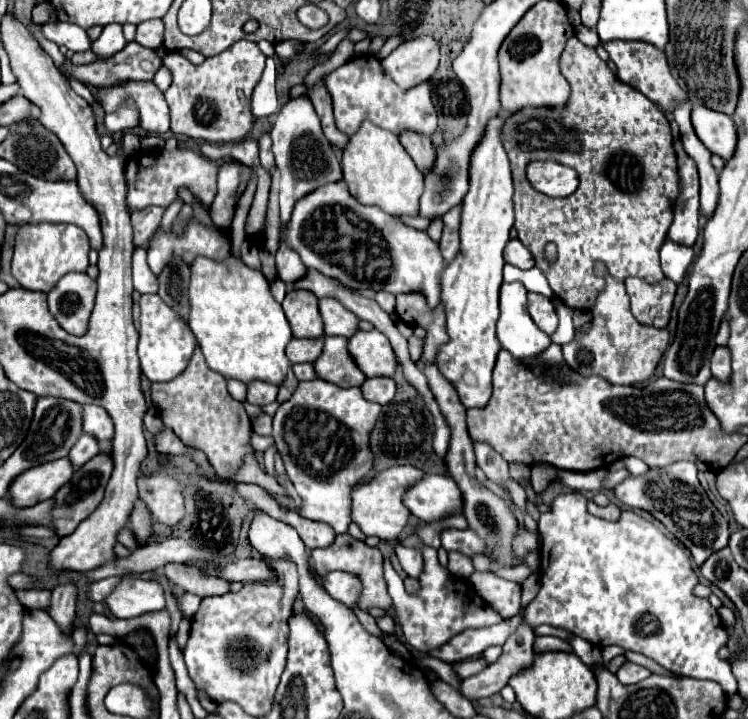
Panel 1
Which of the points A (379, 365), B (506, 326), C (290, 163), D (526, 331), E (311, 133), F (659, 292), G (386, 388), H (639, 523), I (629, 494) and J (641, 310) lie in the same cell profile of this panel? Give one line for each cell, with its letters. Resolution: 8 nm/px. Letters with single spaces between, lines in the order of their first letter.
A
B D
C E
F J
G
H
I

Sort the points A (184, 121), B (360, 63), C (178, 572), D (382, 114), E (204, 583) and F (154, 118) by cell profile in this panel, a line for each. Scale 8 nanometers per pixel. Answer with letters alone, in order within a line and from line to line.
A
B D
C E
F

